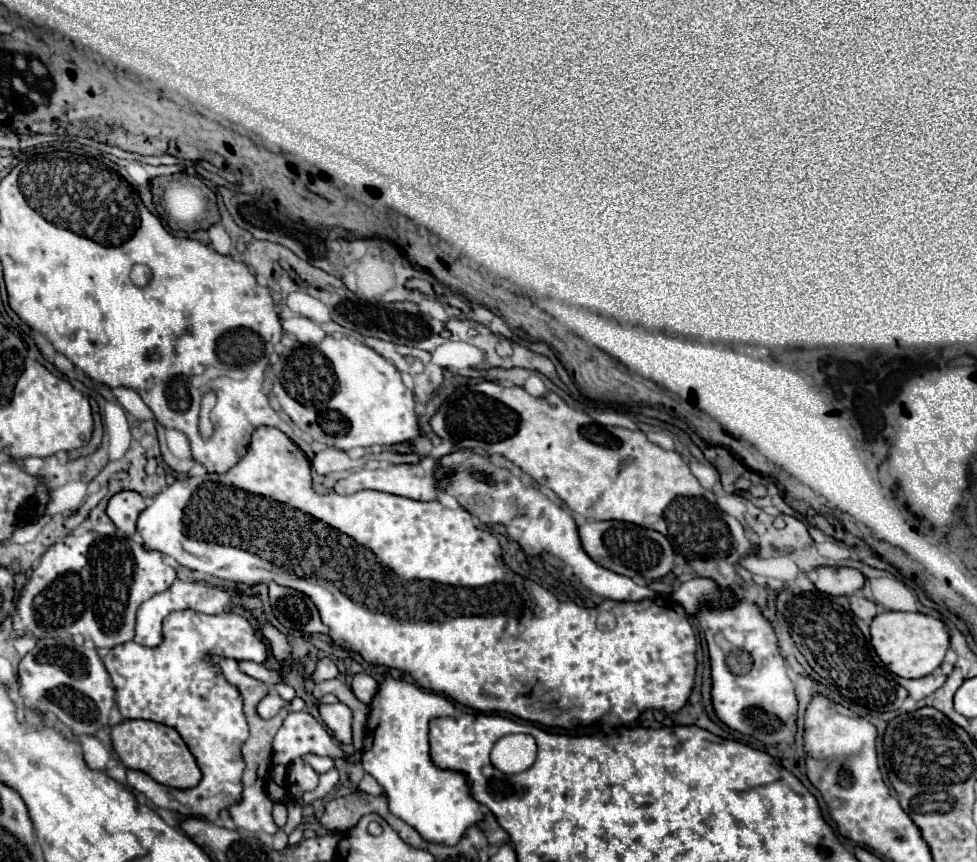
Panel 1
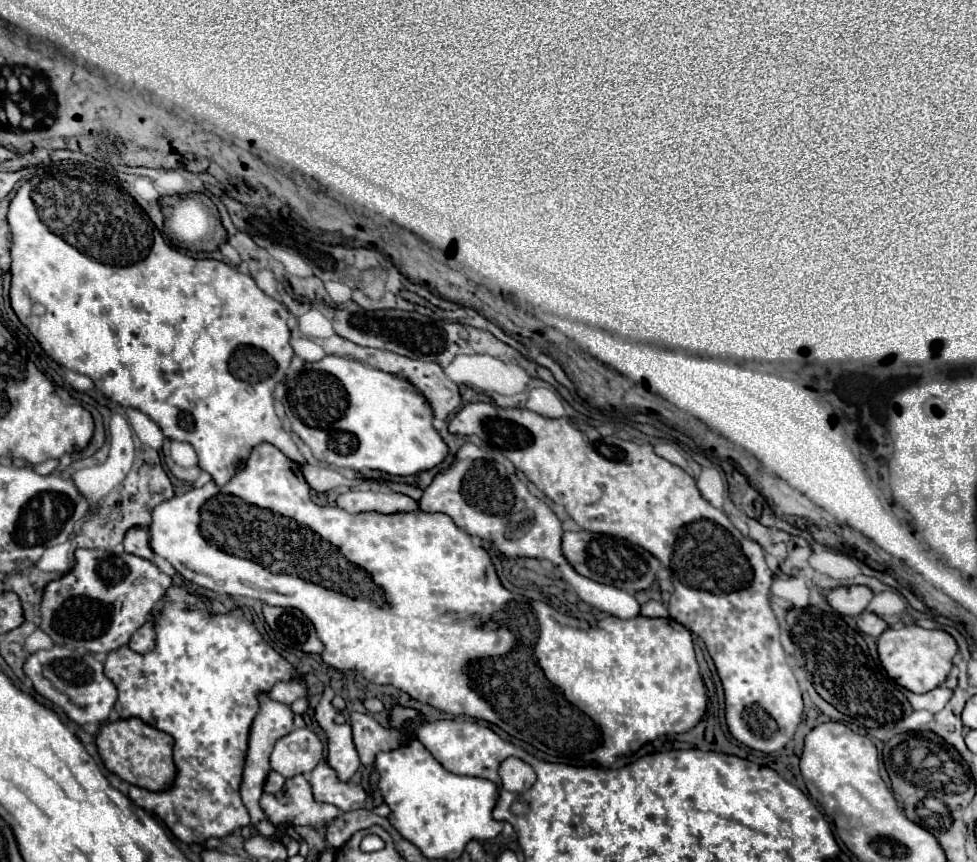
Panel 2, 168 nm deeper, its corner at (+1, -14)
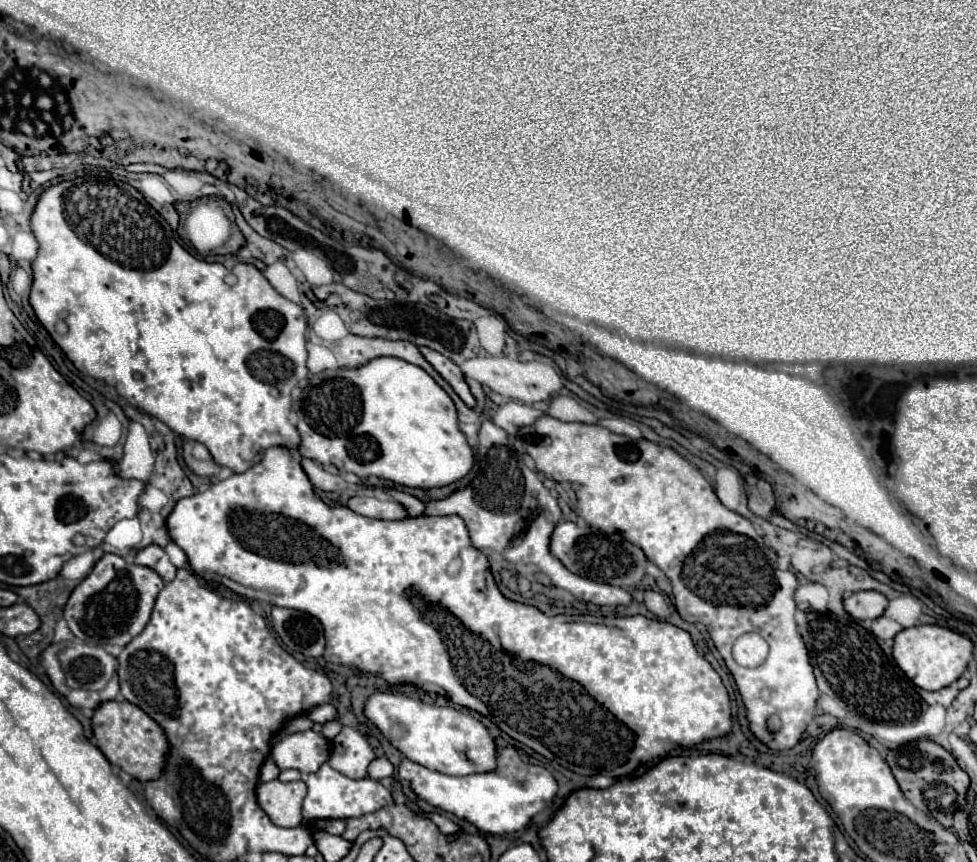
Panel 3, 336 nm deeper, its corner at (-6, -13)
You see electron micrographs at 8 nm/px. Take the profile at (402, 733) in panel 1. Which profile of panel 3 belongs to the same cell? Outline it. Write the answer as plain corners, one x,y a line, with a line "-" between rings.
514,747
498,749
498,769
492,773
480,773
480,775
466,775
466,777
452,777
438,771
430,771
406,757
402,757
398,765
398,775
406,781
410,781
410,789
430,803
432,807
438,807
442,811
448,811
456,815
458,819
464,819
472,823
482,833
492,835
506,835
522,831
528,821
544,807
550,805
554,793
556,793
556,781
544,767
534,767
522,763
520,755

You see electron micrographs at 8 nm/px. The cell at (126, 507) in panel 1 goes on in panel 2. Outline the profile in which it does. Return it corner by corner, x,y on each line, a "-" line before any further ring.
131,528
125,534
123,548
125,548
127,554
135,554
135,556
145,558
145,560
151,560
151,562
155,558
155,552
149,546
149,532
143,530
143,528

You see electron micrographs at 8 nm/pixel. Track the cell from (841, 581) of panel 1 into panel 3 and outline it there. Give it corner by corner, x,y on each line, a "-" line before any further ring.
858,591
844,599
844,609
854,619
876,619
886,609
886,597
878,591

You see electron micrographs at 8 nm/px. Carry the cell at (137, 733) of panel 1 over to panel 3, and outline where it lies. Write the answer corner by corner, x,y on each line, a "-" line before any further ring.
128,701
102,703
94,711
92,729
100,751
112,765
120,767
122,771
126,771
128,775
132,775
142,783
158,779
162,775
168,755
168,737
164,729
136,705
130,705

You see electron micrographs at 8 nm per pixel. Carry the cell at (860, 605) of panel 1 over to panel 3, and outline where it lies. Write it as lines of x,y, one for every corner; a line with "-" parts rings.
878,617
872,621
872,633
880,639
892,639
898,631
902,631
902,625
888,617

